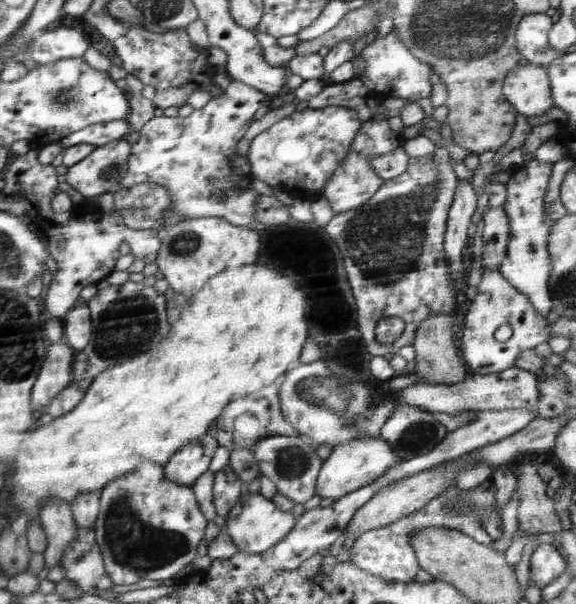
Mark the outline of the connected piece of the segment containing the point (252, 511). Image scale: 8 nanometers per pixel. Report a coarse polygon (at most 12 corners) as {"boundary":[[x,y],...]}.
{"boundary":[[260,493],[241,494],[225,516],[237,549],[263,553],[296,527]]}

